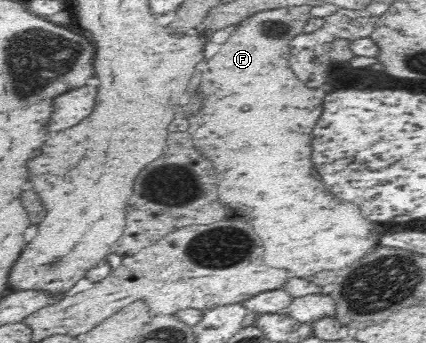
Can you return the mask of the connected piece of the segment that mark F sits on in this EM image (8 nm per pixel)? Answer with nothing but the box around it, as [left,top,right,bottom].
[189,30,381,279]

